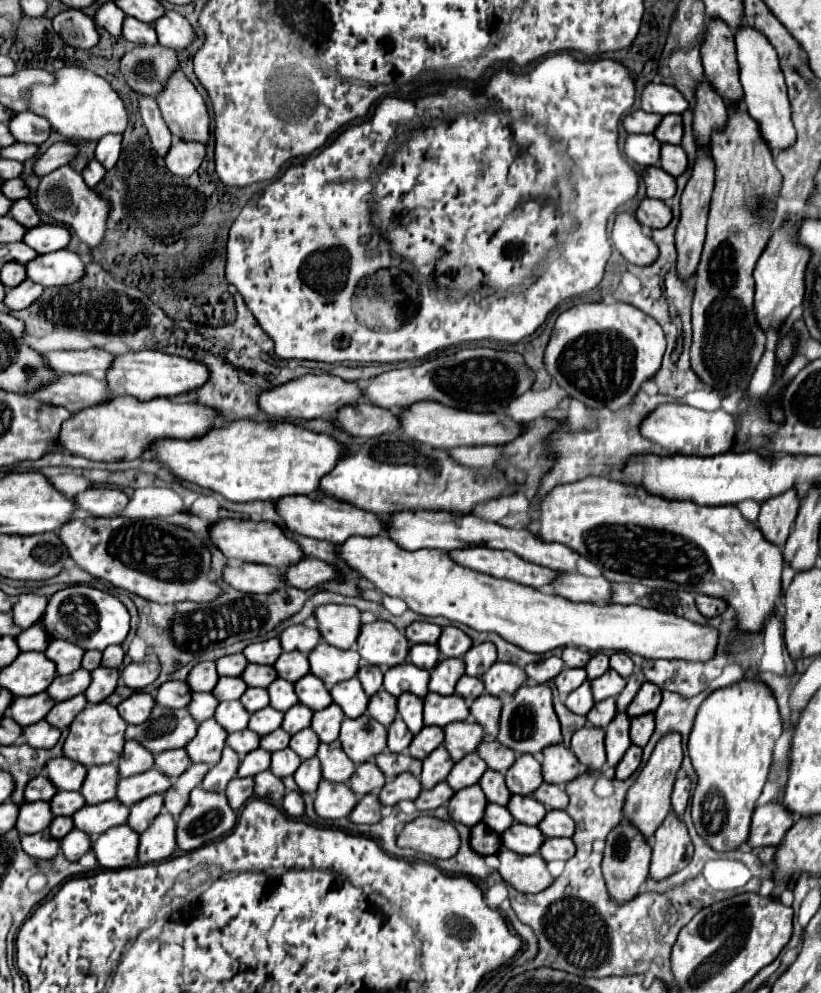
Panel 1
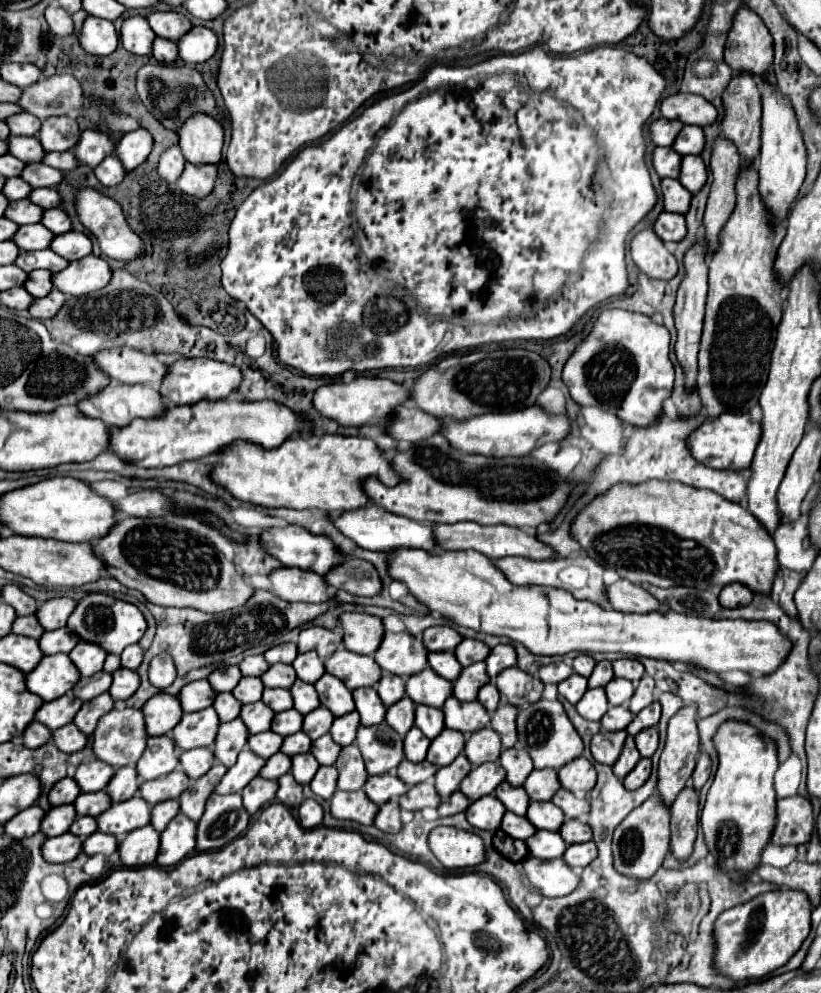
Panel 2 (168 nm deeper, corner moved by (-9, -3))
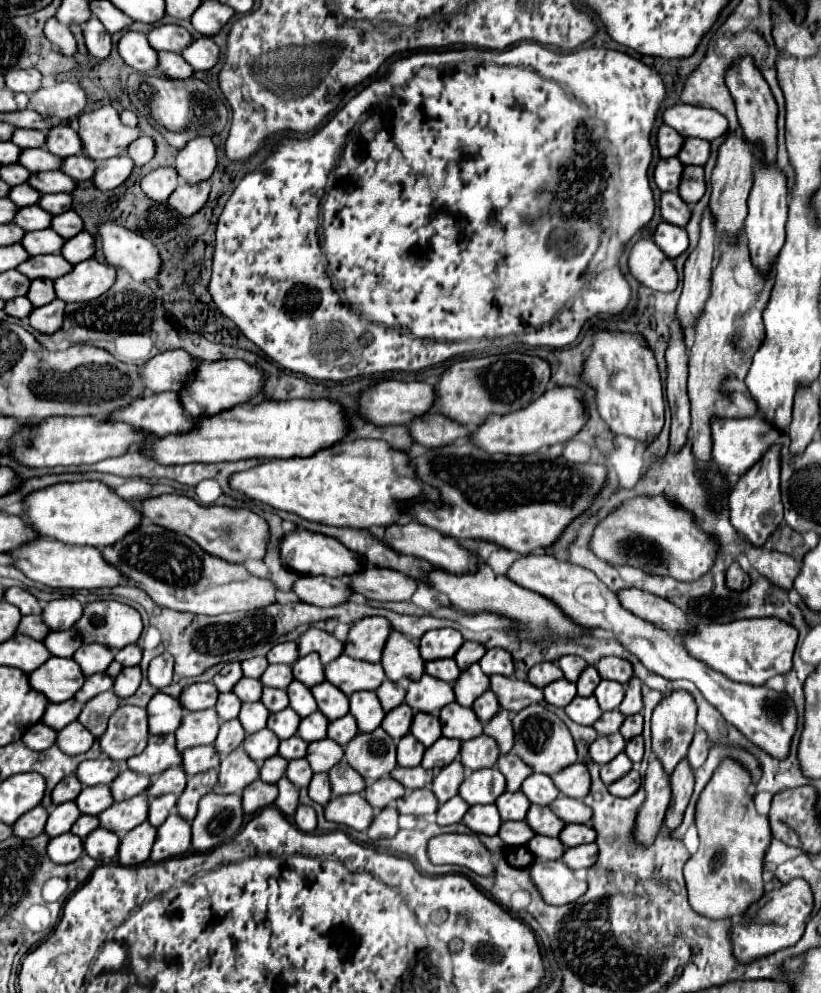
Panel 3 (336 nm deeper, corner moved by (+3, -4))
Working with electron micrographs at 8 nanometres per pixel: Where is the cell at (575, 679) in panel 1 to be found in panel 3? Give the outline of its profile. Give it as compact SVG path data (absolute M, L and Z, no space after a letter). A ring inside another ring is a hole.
M558 679L558 681L552 681L548 687L544 687L544 699L550 705L566 707L574 697L576 697L576 683L568 679Z

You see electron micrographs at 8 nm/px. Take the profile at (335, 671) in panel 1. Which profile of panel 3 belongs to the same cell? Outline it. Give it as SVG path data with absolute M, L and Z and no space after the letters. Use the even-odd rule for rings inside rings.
M348 655L336 657L324 667L326 681L336 685L342 693L352 695L356 691L376 691L384 681L384 671L380 663L364 663Z

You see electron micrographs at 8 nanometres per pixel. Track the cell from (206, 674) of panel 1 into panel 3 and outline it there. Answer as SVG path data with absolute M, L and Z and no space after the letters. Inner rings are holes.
M234 661L234 663L228 663L222 667L220 673L214 675L212 683L216 685L218 691L232 691L232 687L242 679L242 671L240 671L240 663Z

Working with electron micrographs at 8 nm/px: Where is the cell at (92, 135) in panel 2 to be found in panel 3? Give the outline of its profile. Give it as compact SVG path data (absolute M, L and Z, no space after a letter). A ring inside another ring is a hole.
M104 105L96 111L82 113L78 125L80 125L78 135L82 141L82 151L92 161L122 155L128 143L140 137L138 127L132 129L122 125L118 111L112 105Z

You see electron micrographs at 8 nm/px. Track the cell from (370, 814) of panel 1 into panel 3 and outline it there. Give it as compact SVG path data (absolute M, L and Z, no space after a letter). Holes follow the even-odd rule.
M394 805L384 807L368 827L368 837L370 839L382 839L382 837L392 837L398 831L398 811Z

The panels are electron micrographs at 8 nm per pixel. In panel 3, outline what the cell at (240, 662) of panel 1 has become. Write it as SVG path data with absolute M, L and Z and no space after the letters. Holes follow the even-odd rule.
M252 657L252 659L242 661L240 665L242 665L244 677L256 677L256 679L258 679L258 677L266 671L268 661L266 661L266 657Z

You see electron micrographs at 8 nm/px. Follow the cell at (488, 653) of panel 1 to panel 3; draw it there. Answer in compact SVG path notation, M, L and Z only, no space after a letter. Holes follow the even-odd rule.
M500 647L496 649L488 649L486 655L480 659L480 667L486 675L506 675L510 677L514 673L514 663L512 663L512 655Z

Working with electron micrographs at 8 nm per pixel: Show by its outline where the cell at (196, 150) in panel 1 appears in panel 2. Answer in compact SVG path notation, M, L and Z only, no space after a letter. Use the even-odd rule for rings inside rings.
M186 164L184 172L178 180L178 188L184 194L190 194L194 198L206 198L214 190L214 182L216 182L216 166L212 166L212 164L204 164L204 166Z

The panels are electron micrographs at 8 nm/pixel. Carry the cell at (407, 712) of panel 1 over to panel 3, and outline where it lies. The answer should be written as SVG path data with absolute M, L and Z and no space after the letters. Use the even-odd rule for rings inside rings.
M416 713L414 719L412 719L410 733L412 733L424 747L430 747L438 737L442 737L440 721L438 721L438 717L432 715L432 713Z

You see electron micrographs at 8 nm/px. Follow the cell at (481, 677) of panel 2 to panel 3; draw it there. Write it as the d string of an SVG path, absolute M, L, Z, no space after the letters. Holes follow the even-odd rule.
M474 663L466 671L460 673L460 677L454 681L452 689L456 695L456 703L460 703L464 707L472 707L476 697L480 697L488 689L488 675L486 675L486 685L484 685L484 673L482 673L480 665Z

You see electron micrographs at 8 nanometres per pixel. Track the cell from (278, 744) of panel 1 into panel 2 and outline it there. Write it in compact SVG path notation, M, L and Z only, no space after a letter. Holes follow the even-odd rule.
M298 732L298 734L284 738L284 744L282 744L282 752L288 756L310 752L310 748L312 748L312 740L304 732Z

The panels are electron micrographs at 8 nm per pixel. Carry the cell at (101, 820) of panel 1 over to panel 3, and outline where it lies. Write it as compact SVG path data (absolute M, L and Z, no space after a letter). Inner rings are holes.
M136 795L126 801L112 803L106 811L98 815L100 827L116 835L124 835L126 831L144 823L146 817L148 817L148 797L146 795Z

